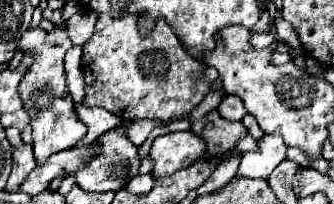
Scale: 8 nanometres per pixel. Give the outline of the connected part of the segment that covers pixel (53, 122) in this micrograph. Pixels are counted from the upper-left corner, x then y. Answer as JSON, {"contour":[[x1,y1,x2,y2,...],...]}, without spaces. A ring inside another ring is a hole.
{"contour":[[55,27,51,33,37,29,27,31,21,41,19,49,27,51,31,49,35,53,33,67,25,73,25,79,21,81,21,97,25,103,25,109,31,117,31,129,33,129,33,153,37,165,45,163,49,155,65,151,69,147,75,147,87,133,87,125,81,123,73,111,73,99,67,93,65,87,65,75,63,75,63,57,65,51,71,47,71,39,65,31,65,27]]}

